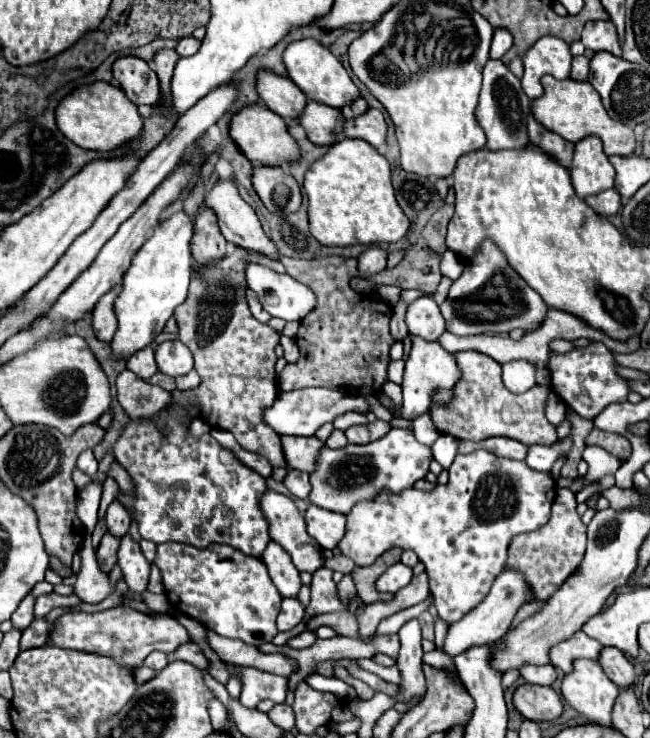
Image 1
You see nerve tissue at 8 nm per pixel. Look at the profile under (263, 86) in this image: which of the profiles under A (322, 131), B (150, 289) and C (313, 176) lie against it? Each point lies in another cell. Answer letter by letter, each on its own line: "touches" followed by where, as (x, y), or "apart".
A: touches (303, 110)
B: apart
C: apart

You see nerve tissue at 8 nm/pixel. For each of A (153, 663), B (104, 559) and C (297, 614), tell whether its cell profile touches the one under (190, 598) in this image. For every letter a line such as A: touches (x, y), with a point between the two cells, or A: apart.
A: apart
B: apart
C: touches (278, 615)

